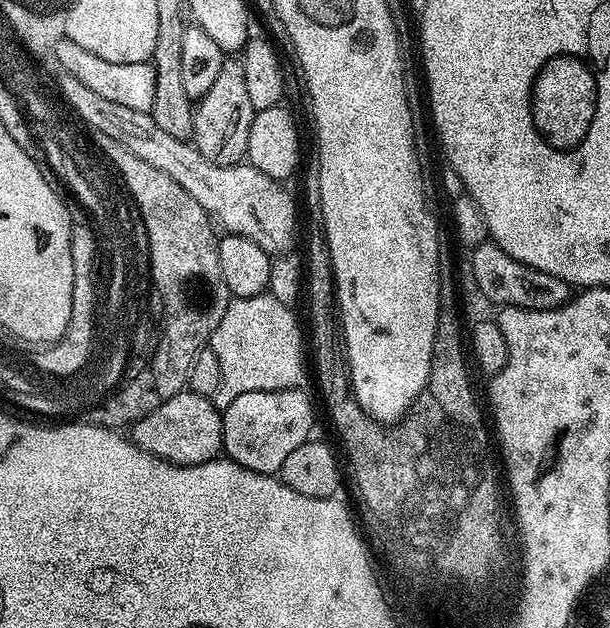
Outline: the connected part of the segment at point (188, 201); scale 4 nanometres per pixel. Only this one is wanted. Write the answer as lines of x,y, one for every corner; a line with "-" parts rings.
99,136
97,147
131,191
143,215
151,255
151,279
158,299
159,296
163,299
161,330
167,336
167,344
163,344
163,352
159,352
159,364
155,364
155,376
159,376
157,393
175,396
187,388
196,352
210,341
233,299
221,275
216,229
197,198
177,186
169,174
161,174
161,170
149,166
149,162
141,162
137,154
125,150
121,142
113,142
108,136

